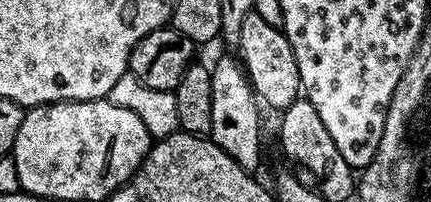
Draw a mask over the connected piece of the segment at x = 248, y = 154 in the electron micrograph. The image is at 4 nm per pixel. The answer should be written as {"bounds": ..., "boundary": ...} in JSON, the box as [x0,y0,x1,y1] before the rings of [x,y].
{"bounds":[210,57,261,172],"boundary":[[[239,57],[220,58],[211,63],[212,83],[210,88],[214,92],[214,112],[210,120],[210,135],[214,144],[226,152],[241,168],[249,172],[256,172],[260,166],[260,110],[261,103],[249,82],[247,74]]]}

